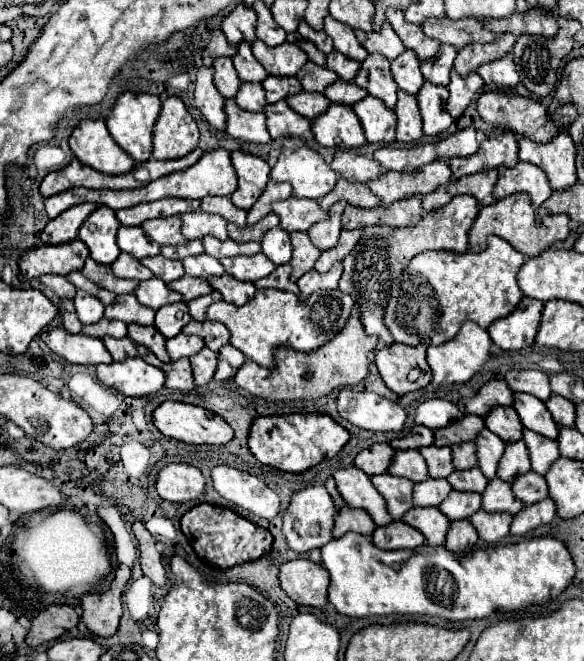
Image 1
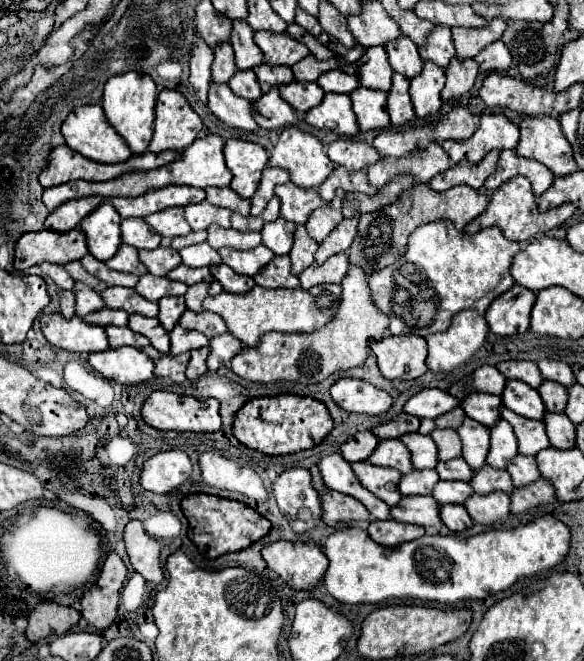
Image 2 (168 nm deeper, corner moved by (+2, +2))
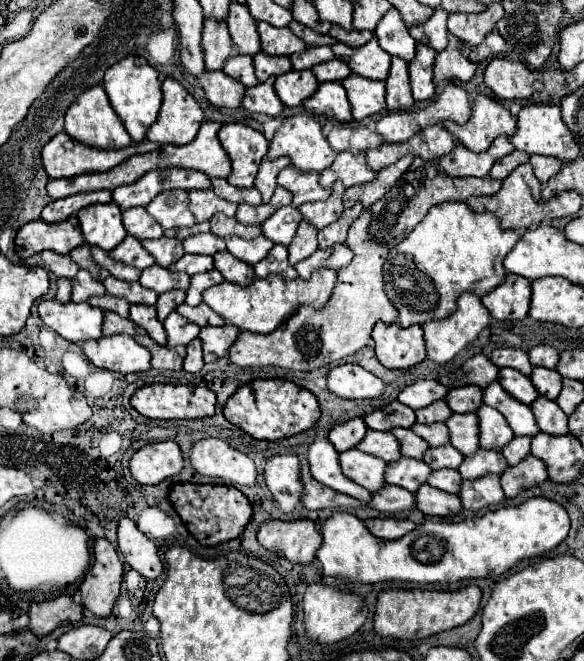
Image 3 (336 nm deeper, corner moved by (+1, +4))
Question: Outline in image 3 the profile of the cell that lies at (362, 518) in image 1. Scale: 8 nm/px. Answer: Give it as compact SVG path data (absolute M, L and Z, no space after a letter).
M301 457L301 483L303 483L303 505L307 509L337 509L337 507L361 507L355 497L343 495L315 481L309 473L307 459Z

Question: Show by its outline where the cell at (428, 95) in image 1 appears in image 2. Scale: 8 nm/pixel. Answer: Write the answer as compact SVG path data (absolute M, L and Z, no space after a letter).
M424 63L422 73L410 81L410 97L418 119L428 119L440 113L442 109L440 91L444 89L444 83L446 83L444 69L434 63Z

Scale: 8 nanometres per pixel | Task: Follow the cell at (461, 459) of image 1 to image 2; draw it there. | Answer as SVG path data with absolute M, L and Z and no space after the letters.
M440 429L430 435L438 445L438 459L450 461L462 455L462 441L454 429Z

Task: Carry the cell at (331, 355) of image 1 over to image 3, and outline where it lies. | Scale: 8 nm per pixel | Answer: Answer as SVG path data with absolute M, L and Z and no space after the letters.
M363 209L361 215L353 221L347 245L353 251L353 261L347 267L337 271L337 283L331 299L323 309L313 309L301 305L291 317L287 317L273 333L257 335L251 331L241 331L237 341L229 349L229 357L239 367L285 367L293 371L313 371L319 367L329 367L335 361L349 357L363 349L371 339L371 329L377 321L395 323L397 309L391 305L385 295L383 285L383 263L389 255L387 245L375 241L369 235L373 213Z

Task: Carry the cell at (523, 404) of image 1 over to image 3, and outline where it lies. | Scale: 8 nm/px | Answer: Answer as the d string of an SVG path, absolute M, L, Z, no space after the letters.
M511 367L499 369L497 381L503 385L503 389L505 389L509 395L513 395L515 399L519 399L521 403L531 405L531 403L539 397L539 393L535 393L535 387L533 387L531 379L529 379L527 375L523 375L523 373L511 369Z

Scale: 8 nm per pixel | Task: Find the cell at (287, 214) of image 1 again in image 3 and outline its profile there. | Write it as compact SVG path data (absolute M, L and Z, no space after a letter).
M293 165L283 169L279 173L277 181L279 181L281 187L285 187L293 193L293 203L291 205L295 205L295 207L299 207L307 201L323 201L331 195L331 189L319 185L317 173L303 173L303 171L295 169Z

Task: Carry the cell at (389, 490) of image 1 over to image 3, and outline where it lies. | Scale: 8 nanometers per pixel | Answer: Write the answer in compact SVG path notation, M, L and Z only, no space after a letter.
M349 449L339 453L339 465L345 477L349 477L351 481L355 481L357 485L365 487L371 493L379 491L385 485L383 481L385 463L379 457L373 457L359 449Z

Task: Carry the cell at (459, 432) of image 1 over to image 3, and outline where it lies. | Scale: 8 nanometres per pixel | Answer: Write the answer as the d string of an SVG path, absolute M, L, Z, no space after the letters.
M435 401L431 405L427 405L425 409L417 409L417 421L419 423L437 423L437 421L447 421L447 417L453 413L445 401Z

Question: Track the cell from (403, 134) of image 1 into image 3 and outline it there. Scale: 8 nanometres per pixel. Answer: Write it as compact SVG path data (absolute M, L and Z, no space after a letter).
M393 57L385 85L387 85L387 109L389 111L409 109L413 105L407 61L403 61L401 57Z

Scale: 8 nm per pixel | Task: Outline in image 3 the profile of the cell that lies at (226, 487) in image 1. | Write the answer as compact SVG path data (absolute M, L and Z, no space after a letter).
M215 437L195 441L189 453L189 461L201 475L217 477L231 485L253 485L257 477L253 459Z

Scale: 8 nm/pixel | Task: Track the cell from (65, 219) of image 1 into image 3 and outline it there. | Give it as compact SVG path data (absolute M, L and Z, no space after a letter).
M89 191L89 193L79 193L79 195L71 195L71 197L63 197L57 201L51 201L45 209L43 209L43 221L47 223L57 223L57 221L65 221L71 215L75 215L79 209L87 207L87 205L95 205L95 203L111 203L111 191Z

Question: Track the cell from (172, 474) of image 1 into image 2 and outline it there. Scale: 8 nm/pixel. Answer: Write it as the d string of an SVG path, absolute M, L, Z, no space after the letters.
M164 451L150 457L140 473L140 485L152 493L170 493L192 475L192 463L184 451Z

